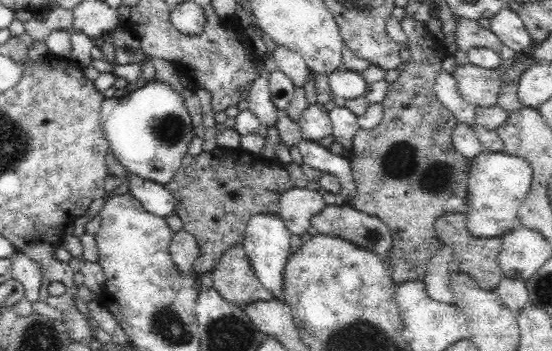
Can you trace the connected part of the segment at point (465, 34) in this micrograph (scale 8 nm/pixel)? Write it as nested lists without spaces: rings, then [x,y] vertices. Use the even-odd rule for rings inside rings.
[[[457,17],[454,27],[454,41],[460,51],[468,51],[473,47],[487,47],[501,54],[504,63],[509,63],[518,56],[506,47],[497,35],[489,29],[482,28],[477,21],[466,17]]]

